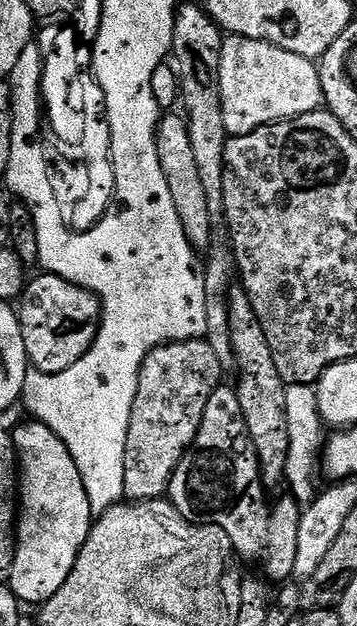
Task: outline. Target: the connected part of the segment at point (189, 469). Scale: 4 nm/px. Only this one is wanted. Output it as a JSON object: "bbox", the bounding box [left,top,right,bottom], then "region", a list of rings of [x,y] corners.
{"bbox":[169,388,301,582],"region":[[[234,388],[215,389],[197,439],[171,477],[169,500],[186,521],[224,529],[244,562],[264,561],[266,576],[272,582],[283,581],[294,574],[297,563],[301,506],[293,496],[285,495],[271,509],[267,497],[269,490],[263,486],[257,451],[249,427],[245,427],[245,415],[241,415],[239,394]]]}

